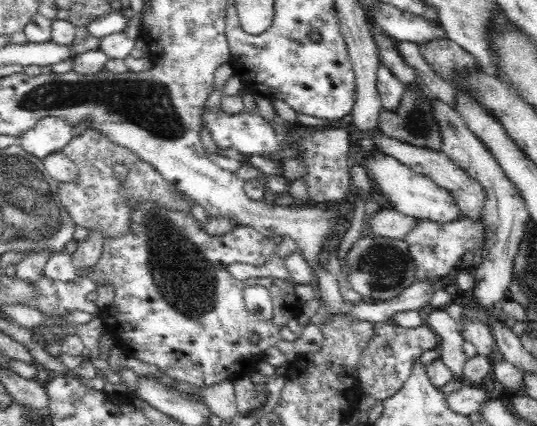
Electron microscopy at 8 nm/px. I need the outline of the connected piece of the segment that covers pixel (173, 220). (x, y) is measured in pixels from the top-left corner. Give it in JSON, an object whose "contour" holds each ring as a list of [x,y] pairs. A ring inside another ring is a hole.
{"contour":[[[130,201],[130,204],[131,225],[126,229],[126,235],[106,238],[103,252],[94,267],[90,267],[88,271],[77,271],[71,255],[56,252],[45,264],[45,276],[62,282],[72,282],[78,276],[88,276],[97,287],[106,284],[114,286],[115,302],[102,311],[107,316],[104,318],[106,332],[124,353],[148,365],[154,365],[178,383],[205,388],[220,381],[236,380],[244,374],[254,374],[257,364],[264,360],[265,351],[281,340],[281,329],[287,327],[290,319],[298,317],[302,302],[296,296],[293,285],[284,280],[257,277],[239,281],[228,273],[228,265],[250,263],[254,267],[260,267],[277,252],[278,246],[272,238],[264,237],[253,227],[236,226],[228,233],[214,237],[208,235],[188,211],[172,211],[157,203]],[[252,285],[262,285],[270,293],[274,315],[270,323],[258,320],[245,307],[243,293],[246,287]],[[252,334],[258,335],[258,342],[250,342]]]}

